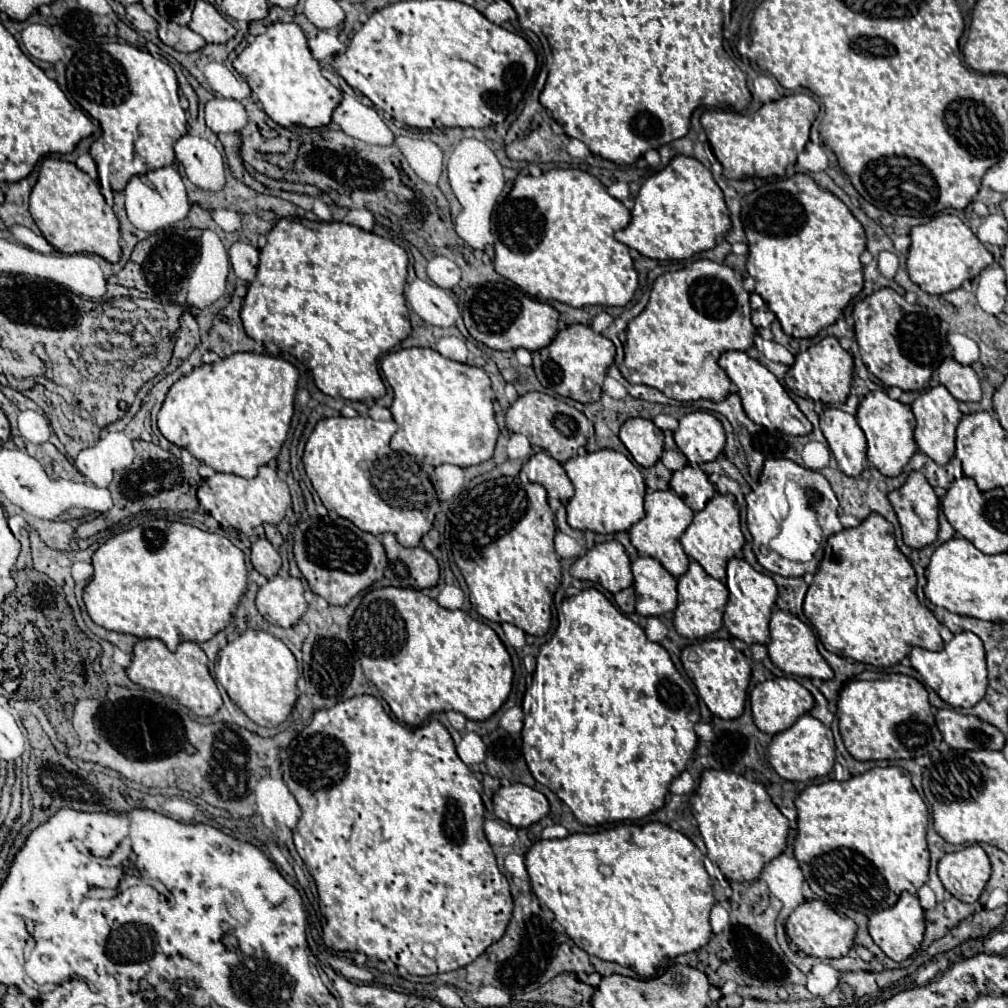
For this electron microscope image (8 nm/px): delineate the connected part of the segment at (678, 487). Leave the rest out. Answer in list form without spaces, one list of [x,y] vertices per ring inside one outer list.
[[[685,467],[675,471],[671,477],[671,489],[697,513],[705,507],[705,503],[715,495],[715,485],[701,469]]]

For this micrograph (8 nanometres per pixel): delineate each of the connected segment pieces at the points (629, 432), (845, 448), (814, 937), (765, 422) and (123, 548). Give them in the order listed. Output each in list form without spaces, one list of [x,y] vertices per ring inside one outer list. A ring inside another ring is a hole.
[[[635,417],[627,419],[621,425],[619,439],[627,447],[627,451],[633,455],[633,459],[641,467],[651,467],[659,461],[663,453],[663,433],[653,425],[653,421]]]
[[[825,409],[821,415],[821,431],[839,469],[849,477],[859,477],[867,465],[867,441],[857,419],[839,409]]]
[[[805,901],[801,903],[787,919],[785,923],[787,937],[793,945],[797,945],[799,951],[811,957],[843,957],[853,947],[853,937],[857,931],[857,925],[843,915],[837,915],[825,901]]]
[[[725,351],[719,357],[719,367],[737,385],[739,397],[743,401],[743,409],[753,423],[757,423],[767,430],[775,429],[781,433],[789,433],[789,435],[805,435],[811,431],[811,423],[807,421],[807,417],[799,411],[795,401],[789,397],[789,393],[777,381],[777,377],[767,367],[763,367],[757,359],[751,359],[743,351]]]
[[[163,519],[143,523],[105,541],[93,553],[93,569],[93,577],[83,591],[89,617],[109,631],[161,639],[171,651],[175,651],[181,641],[203,643],[225,629],[247,589],[245,555],[239,547],[217,533]]]

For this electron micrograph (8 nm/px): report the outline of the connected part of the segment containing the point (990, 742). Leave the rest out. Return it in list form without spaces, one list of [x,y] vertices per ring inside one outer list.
[[[939,709],[935,715],[937,729],[943,735],[943,741],[951,749],[995,749],[1001,751],[1005,737],[993,725],[973,717],[961,715],[955,709]]]

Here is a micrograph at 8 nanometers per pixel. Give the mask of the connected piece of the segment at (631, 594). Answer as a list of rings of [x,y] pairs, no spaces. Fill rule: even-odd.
[[[627,587],[615,595],[615,603],[623,613],[633,613],[635,611],[635,591],[633,587]]]

